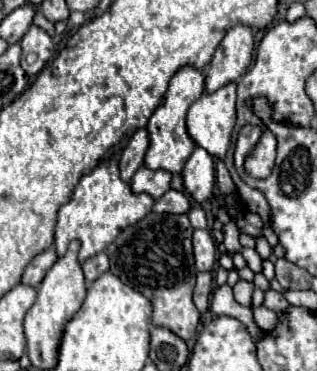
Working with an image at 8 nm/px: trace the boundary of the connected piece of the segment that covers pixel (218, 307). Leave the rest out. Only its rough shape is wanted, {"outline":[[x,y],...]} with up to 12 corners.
{"outline":[[226,283],[214,291],[210,309],[246,323],[254,342],[260,330],[250,307],[240,305]]}

